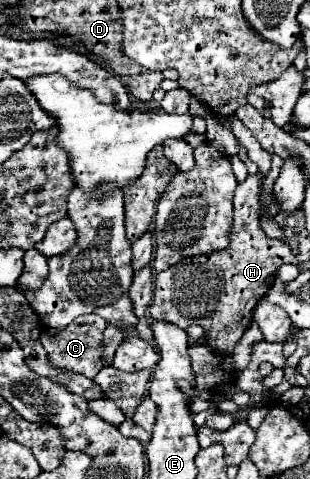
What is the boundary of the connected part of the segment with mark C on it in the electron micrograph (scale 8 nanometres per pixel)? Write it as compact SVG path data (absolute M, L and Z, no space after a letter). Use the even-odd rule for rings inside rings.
M81 315L77 317L69 327L61 329L61 331L53 331L53 329L45 329L39 335L41 345L45 347L51 363L59 369L73 369L75 373L81 373L89 379L95 379L95 375L99 373L99 369L103 369L107 363L103 361L103 331L107 327L107 321L99 315Z

